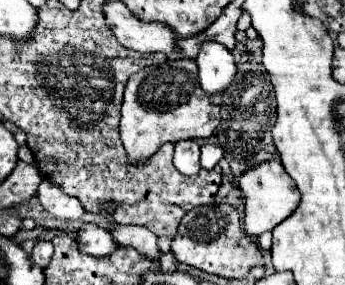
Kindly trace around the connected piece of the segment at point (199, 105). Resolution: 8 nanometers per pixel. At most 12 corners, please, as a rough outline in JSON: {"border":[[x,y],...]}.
{"border":[[193,59],[145,67],[125,87],[129,161],[209,139],[221,121]]}

